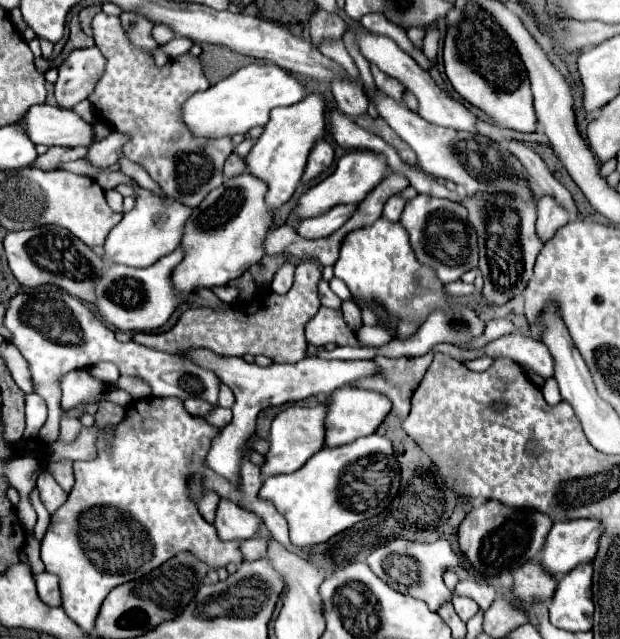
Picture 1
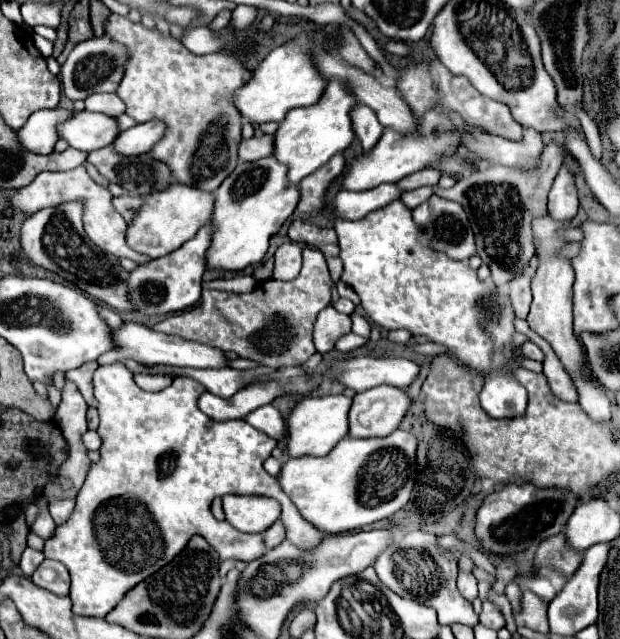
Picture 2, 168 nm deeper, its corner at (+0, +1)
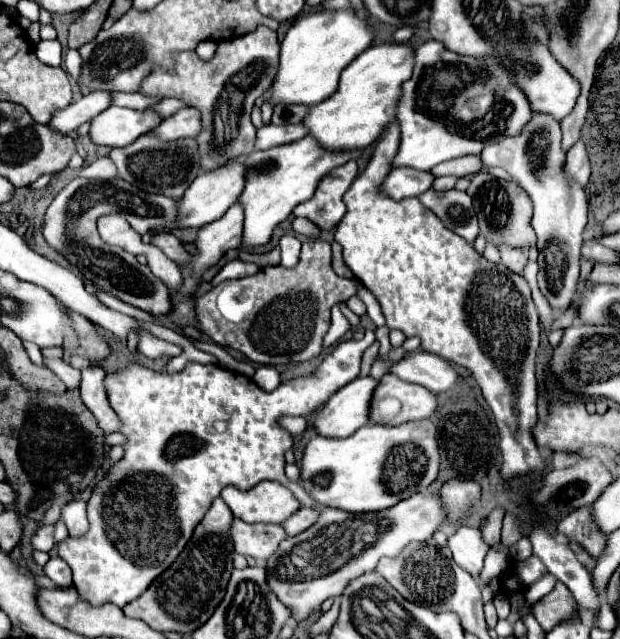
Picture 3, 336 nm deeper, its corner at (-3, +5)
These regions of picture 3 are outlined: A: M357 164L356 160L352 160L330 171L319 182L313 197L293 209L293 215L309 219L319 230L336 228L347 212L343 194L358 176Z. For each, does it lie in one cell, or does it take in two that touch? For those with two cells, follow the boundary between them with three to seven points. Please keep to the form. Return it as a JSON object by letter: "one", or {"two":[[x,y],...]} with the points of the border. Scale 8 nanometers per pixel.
{"A":"one"}

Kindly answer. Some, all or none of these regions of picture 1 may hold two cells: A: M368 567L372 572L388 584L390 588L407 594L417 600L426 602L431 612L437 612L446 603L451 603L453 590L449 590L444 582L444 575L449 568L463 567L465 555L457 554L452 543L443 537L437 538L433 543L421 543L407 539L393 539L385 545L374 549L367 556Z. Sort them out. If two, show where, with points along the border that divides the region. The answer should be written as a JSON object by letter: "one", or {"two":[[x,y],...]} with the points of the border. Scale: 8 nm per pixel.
{"A":"one"}

